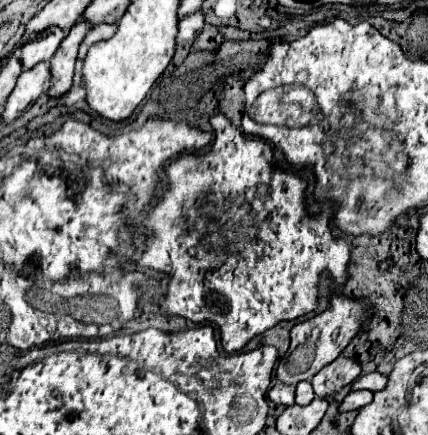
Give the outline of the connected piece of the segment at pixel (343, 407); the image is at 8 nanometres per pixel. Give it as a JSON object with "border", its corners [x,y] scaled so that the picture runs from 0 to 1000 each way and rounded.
{"border":[[[818,901],[790,933],[794,947],[818,947],[818,943],[841,943],[869,920],[869,901]]]}

